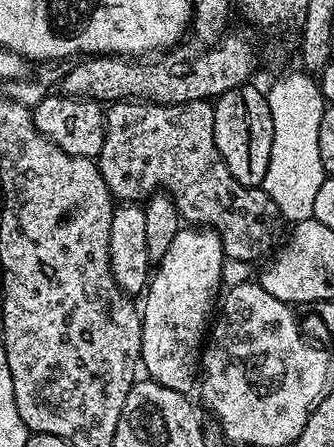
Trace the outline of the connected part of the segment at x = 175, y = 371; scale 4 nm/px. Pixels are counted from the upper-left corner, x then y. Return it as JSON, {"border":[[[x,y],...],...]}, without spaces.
{"border":[[[188,225],[176,234],[170,249],[166,249],[166,257],[155,264],[142,299],[140,363],[143,370],[144,367],[148,370],[147,378],[158,385],[185,393],[197,386],[202,348],[214,315],[214,300],[222,291],[220,274],[224,263],[226,256],[219,235],[211,229]]]}

